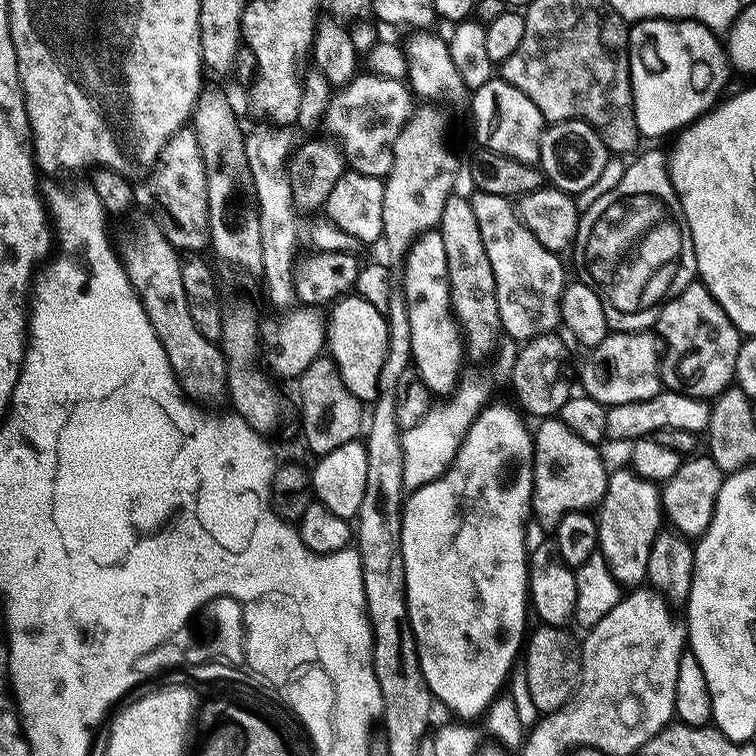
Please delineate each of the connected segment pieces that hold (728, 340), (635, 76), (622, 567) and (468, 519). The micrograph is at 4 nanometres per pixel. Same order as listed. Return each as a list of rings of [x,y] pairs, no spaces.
[[[687,284],[679,294],[665,300],[654,328],[662,341],[662,384],[667,391],[711,401],[733,387],[742,334],[705,284]]]
[[[637,20],[628,30],[628,65],[632,79],[634,114],[641,137],[660,136],[664,128],[671,134],[699,120],[721,99],[724,80],[728,76],[728,60],[720,49],[717,33],[697,20]]]
[[[625,466],[608,477],[606,494],[598,505],[600,543],[598,551],[604,556],[610,574],[621,586],[640,586],[645,583],[650,562],[650,546],[662,530],[661,489],[651,480],[639,476]]]
[[[446,468],[445,472],[447,472],[448,476],[441,473],[436,480],[432,480],[413,491],[403,502],[403,512],[401,514],[401,554],[402,562],[404,563],[404,593],[406,594],[406,602],[408,603],[408,621],[410,622],[412,633],[416,639],[416,649],[420,655],[420,669],[426,678],[428,689],[432,691],[433,697],[435,697],[439,703],[441,700],[441,702],[444,703],[454,715],[461,716],[464,720],[472,720],[475,716],[478,716],[478,718],[483,717],[485,712],[487,712],[488,708],[491,706],[493,700],[501,695],[502,690],[500,690],[500,687],[503,689],[505,685],[509,683],[509,676],[512,674],[514,665],[517,663],[518,657],[521,655],[522,645],[526,640],[526,629],[529,627],[528,616],[530,620],[530,601],[528,599],[528,553],[530,551],[530,543],[528,544],[527,524],[528,520],[530,524],[532,506],[526,506],[526,509],[524,508],[524,492],[492,492],[492,500],[484,500],[484,498],[480,498],[480,496],[478,496],[478,494],[476,494],[476,492],[474,492],[474,490],[472,490],[464,480],[458,480],[458,478],[452,474],[451,470]]]

